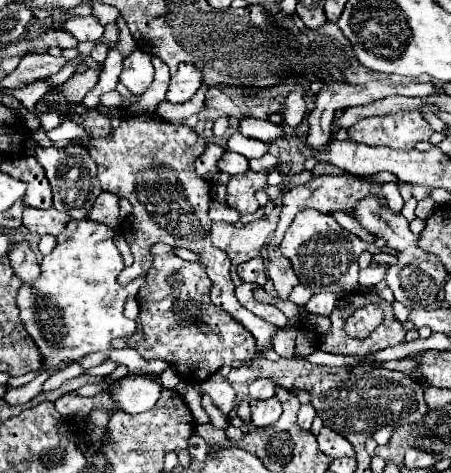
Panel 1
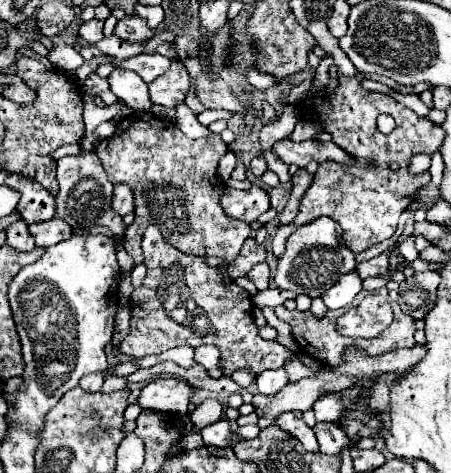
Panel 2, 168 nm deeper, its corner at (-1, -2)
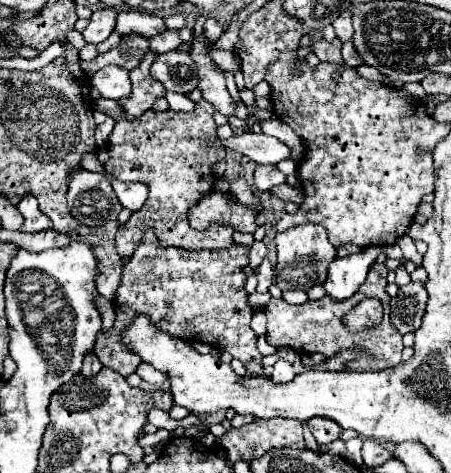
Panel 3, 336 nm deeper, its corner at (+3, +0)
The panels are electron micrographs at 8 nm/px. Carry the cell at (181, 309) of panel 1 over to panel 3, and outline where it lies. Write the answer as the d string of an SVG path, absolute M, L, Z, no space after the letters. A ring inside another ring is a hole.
M147 230L143 242L137 246L135 254L129 258L129 262L123 266L121 272L121 282L119 288L115 292L115 324L111 326L111 330L107 332L99 332L99 338L95 340L95 354L101 360L103 366L113 368L115 372L119 372L121 376L129 376L136 371L142 362L137 354L133 354L131 350L127 350L119 340L121 340L121 332L125 328L125 324L131 322L131 318L135 314L147 314L161 330L173 334L175 338L183 338L183 340L199 340L205 342L221 352L229 352L233 358L241 360L243 366L247 368L247 374L263 374L263 366L261 366L261 354L255 346L257 336L251 330L249 322L251 322L251 314L253 310L247 304L247 294L245 294L245 280L247 276L243 274L243 266L249 264L247 258L249 246L243 244L233 244L229 248L223 250L201 250L201 252L189 252L189 250L181 250L181 248L161 248L155 240L155 232Z

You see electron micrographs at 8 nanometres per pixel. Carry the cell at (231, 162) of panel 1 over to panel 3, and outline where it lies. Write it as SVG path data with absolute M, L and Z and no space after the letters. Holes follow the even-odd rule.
M257 166L255 170L255 186L259 188L259 192L269 192L273 186L279 186L285 182L287 182L287 176L279 172L275 166Z

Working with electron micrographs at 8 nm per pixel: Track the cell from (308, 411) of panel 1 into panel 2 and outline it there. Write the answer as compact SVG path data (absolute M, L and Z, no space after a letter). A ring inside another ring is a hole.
M287 412L283 416L279 416L277 424L287 430L291 436L295 436L297 440L303 442L303 446L309 450L309 452L315 452L319 446L317 446L317 440L315 440L315 434L313 430L303 422L301 418L301 412Z

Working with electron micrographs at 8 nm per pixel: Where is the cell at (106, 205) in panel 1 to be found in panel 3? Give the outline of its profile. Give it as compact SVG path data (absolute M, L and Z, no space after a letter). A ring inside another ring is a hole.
M105 174L105 178L111 182L119 202L123 204L123 208L129 208L135 212L147 200L147 186L143 186L141 182L119 182L111 174Z

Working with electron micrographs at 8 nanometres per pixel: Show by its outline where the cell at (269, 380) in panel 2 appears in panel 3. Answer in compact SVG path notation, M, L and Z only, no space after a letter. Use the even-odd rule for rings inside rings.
M279 360L273 370L271 370L271 380L277 382L277 384L285 384L285 382L291 382L295 378L295 370L289 362L285 360Z

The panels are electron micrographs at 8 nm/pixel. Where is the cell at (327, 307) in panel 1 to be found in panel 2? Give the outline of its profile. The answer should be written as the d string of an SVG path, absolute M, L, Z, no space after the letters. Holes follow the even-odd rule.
M355 270L351 274L345 274L333 288L329 288L323 294L323 302L325 302L325 306L329 310L339 310L339 308L351 304L359 290L361 290L361 278L359 278L359 274Z

